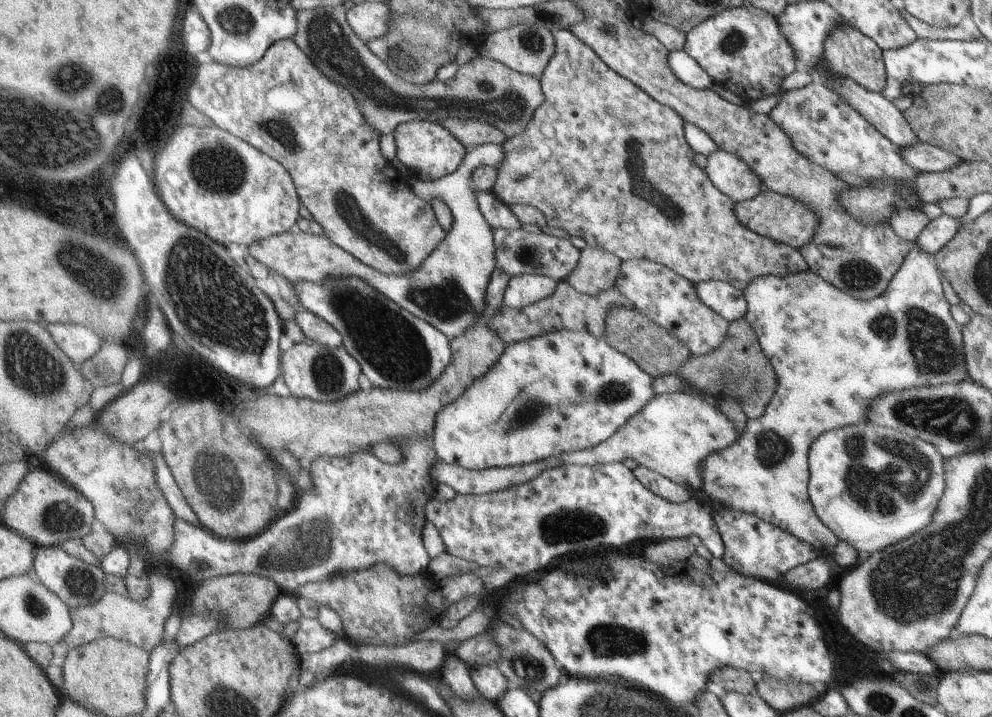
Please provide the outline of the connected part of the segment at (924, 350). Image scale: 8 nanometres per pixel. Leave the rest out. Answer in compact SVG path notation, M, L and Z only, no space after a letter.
M911 245L907 258L903 260L897 272L889 279L888 286L880 295L872 299L855 300L855 298L839 292L837 288L833 288L832 284L809 269L783 276L756 276L746 284L743 288L743 295L747 301L747 314L743 318L751 325L752 331L757 335L757 340L760 340L761 350L766 354L766 359L776 374L776 388L772 398L768 400L767 406L764 407L763 414L746 421L743 432L737 436L733 445L726 446L717 453L704 456L700 479L701 494L706 499L706 503L756 516L769 524L776 525L777 528L784 529L786 533L797 537L797 540L804 541L816 552L825 552L829 546L837 541L832 531L821 524L817 518L808 497L808 452L811 450L812 442L828 430L866 422L869 400L873 397L887 394L889 391L919 388L921 385L933 386L969 380L964 369L963 332L959 332L959 326L953 322L953 318L949 314L949 304L945 300L939 272L927 260L927 255Z

